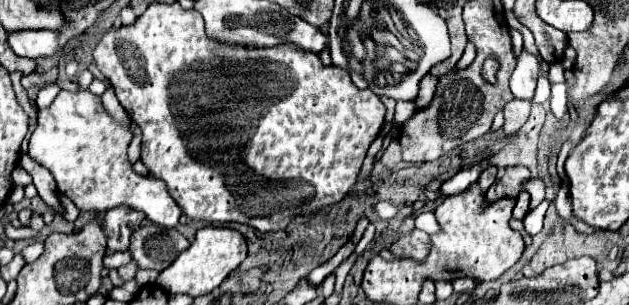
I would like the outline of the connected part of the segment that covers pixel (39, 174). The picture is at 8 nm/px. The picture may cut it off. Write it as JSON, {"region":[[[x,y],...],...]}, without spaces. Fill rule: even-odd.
{"region":[[[22,153],[22,155],[20,155],[20,167],[24,167],[24,169],[30,173],[30,177],[34,179],[34,185],[36,185],[36,189],[38,189],[38,195],[40,195],[50,207],[54,207],[58,213],[62,213],[62,207],[60,207],[60,203],[58,203],[58,187],[56,187],[54,177],[50,175],[50,171],[44,169],[42,165],[38,165],[28,153]]]}

